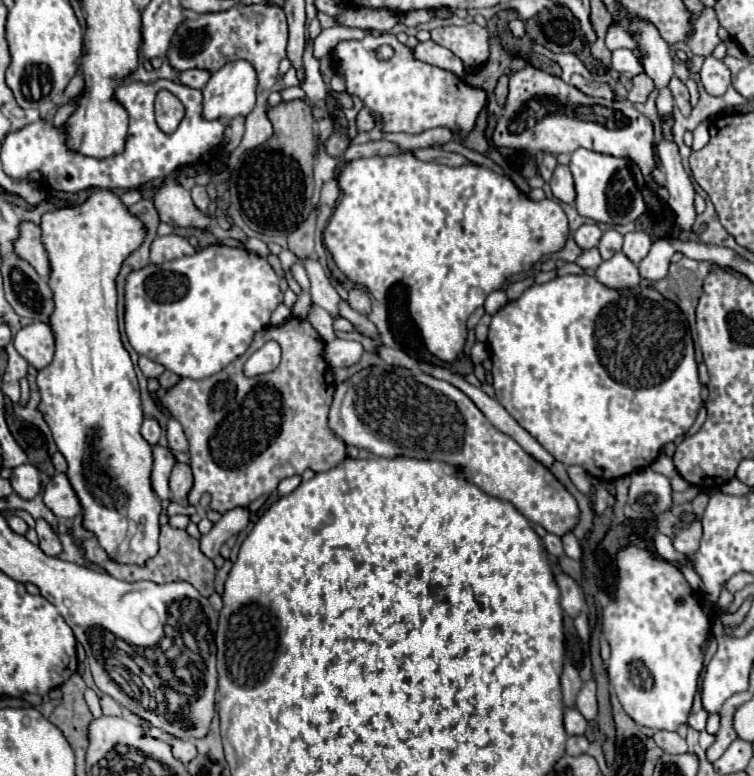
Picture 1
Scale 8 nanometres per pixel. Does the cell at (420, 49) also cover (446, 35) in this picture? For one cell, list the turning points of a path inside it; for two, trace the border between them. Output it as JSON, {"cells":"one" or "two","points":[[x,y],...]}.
{"cells":"two","points":[[431,40],[448,48],[456,57],[459,57],[460,61],[463,61],[465,65],[466,73]]}

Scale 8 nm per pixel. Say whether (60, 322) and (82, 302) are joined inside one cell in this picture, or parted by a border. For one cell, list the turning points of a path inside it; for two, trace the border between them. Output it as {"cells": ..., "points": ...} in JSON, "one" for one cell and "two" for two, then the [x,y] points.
{"cells":"one","points":[[70,310]]}

